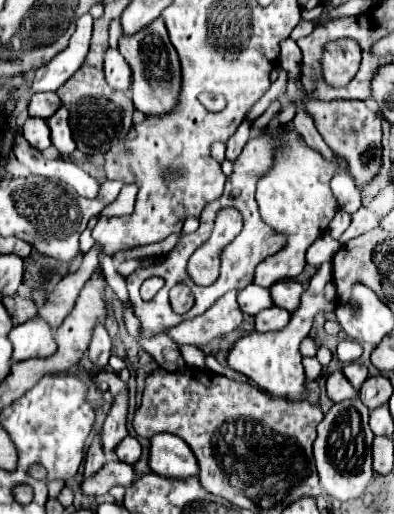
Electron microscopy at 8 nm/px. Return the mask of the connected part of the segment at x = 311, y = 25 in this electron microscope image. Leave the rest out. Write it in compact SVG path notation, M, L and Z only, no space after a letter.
M302 19L296 27L294 27L293 31L290 33L290 37L294 39L294 41L298 41L300 37L304 37L304 35L309 35L314 28L316 27L319 19L307 21L306 19Z

